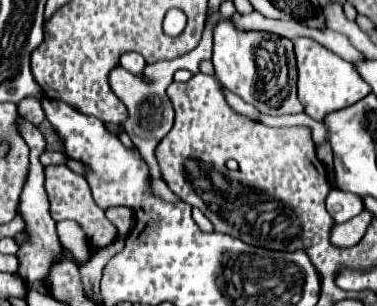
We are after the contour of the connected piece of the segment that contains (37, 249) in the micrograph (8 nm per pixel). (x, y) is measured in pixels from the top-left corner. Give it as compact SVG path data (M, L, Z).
M25 141L31 149L31 155L29 155L29 161L31 161L31 167L29 167L29 175L27 175L27 181L25 181L25 187L23 187L23 193L21 193L21 199L19 199L19 213L23 215L25 219L25 229L29 229L29 243L19 247L19 275L25 277L29 283L33 283L35 279L45 279L51 271L51 267L55 263L59 263L61 259L65 259L63 255L63 245L59 241L59 235L57 235L57 229L55 229L55 221L51 219L49 215L49 199L47 199L47 193L45 193L45 187L43 187L43 179L45 179L45 173L43 173L43 165L39 161L39 157L45 153L45 141Z

